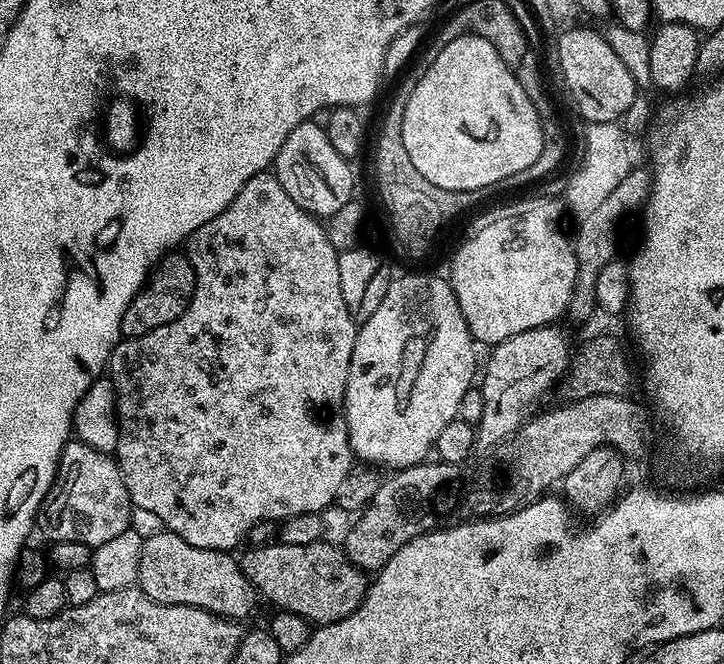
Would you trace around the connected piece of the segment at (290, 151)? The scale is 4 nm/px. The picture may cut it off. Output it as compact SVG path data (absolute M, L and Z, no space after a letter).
M308 120L305 124L294 126L282 142L282 150L278 150L274 165L274 175L282 182L282 190L302 206L311 216L327 218L338 214L348 200L353 199L352 192L353 165L338 150L330 146L330 138L322 126L314 126Z

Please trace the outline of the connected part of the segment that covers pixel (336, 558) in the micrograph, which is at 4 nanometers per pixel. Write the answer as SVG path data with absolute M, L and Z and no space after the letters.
M323 539L306 546L273 542L249 552L241 551L240 569L257 593L273 604L273 609L298 614L313 626L333 624L358 610L370 580L363 568L348 561L343 547L324 543Z

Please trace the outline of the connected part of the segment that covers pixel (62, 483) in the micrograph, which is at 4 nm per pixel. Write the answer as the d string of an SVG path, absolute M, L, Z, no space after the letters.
M72 438L62 450L60 465L47 497L36 513L36 528L48 542L82 542L95 549L110 538L133 527L134 505L120 473L120 465L109 453Z

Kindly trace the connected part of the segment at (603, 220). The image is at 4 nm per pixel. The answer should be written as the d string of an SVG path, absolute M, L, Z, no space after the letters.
M633 167L626 174L626 178L622 178L622 182L618 182L618 186L614 186L614 190L610 190L610 194L606 194L606 198L602 198L602 203L594 210L590 210L590 214L586 214L579 221L580 229L574 232L574 243L576 245L576 261L578 262L578 274L575 278L574 292L570 298L570 306L566 313L567 319L580 324L588 321L594 310L597 311L597 280L598 274L601 273L602 267L606 266L617 257L616 247L620 244L620 227L624 224L627 216L632 216L641 211L644 207L645 200L648 199L648 193L652 188L652 174L647 167Z

